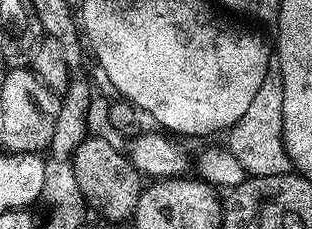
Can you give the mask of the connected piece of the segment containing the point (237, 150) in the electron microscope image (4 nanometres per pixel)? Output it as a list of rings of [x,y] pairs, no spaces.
[[[273,54],[265,80],[257,90],[252,105],[245,110],[245,114],[238,119],[238,122],[228,129],[226,147],[250,176],[272,177],[276,174],[285,174],[292,171],[292,167],[291,159],[283,146],[283,126],[284,80],[281,78],[279,57]]]

